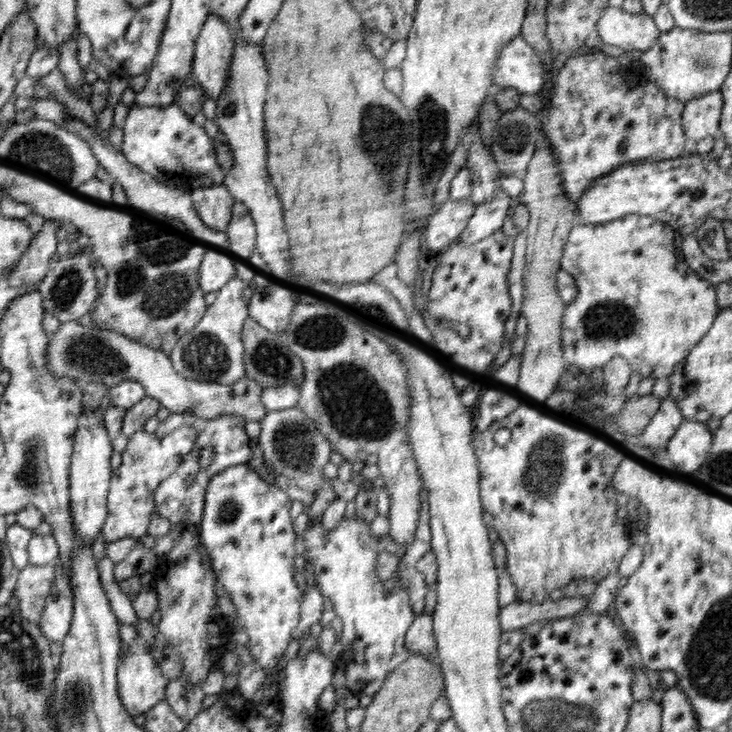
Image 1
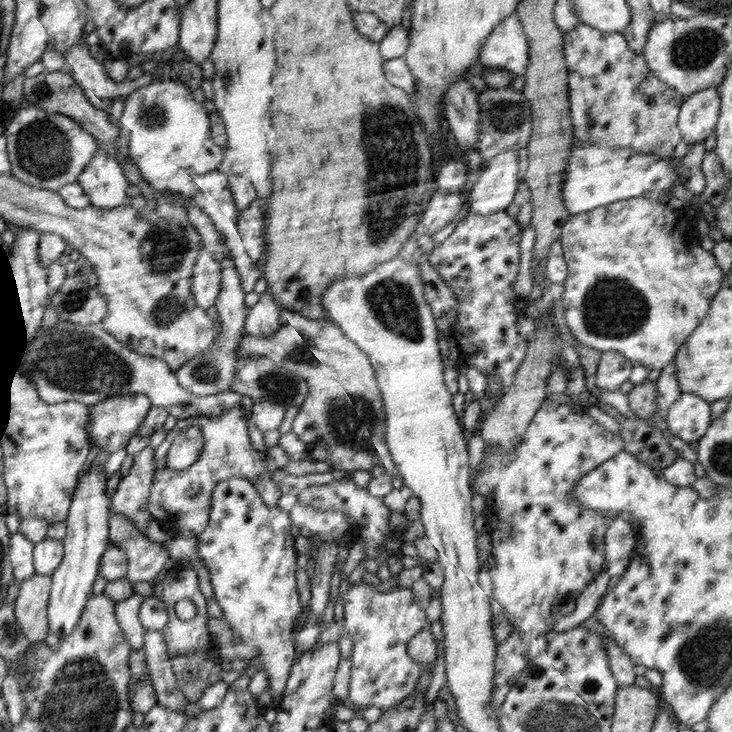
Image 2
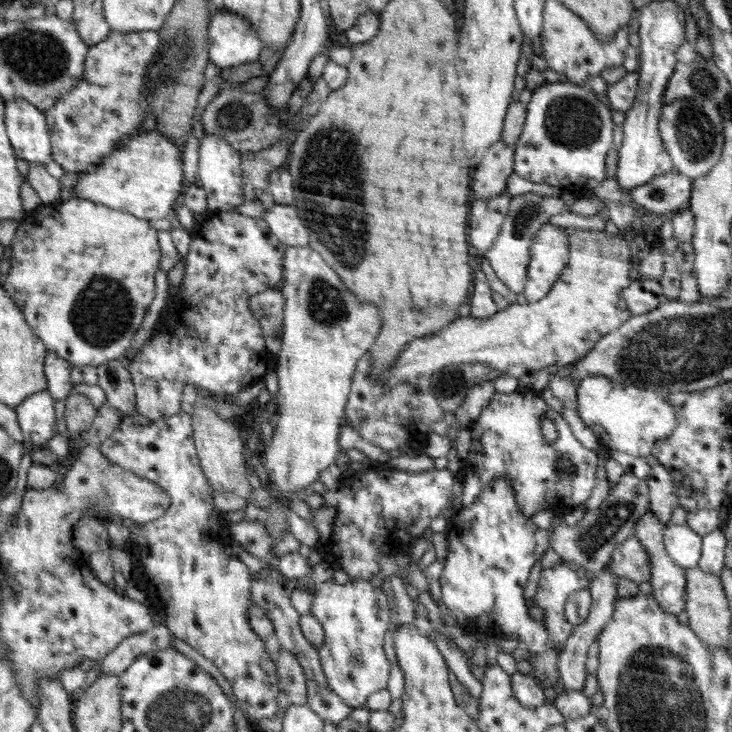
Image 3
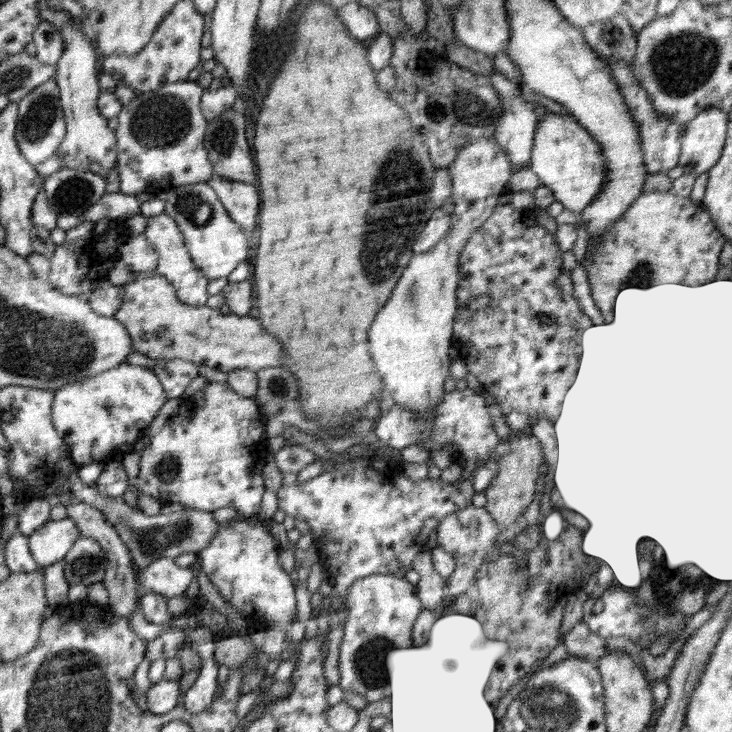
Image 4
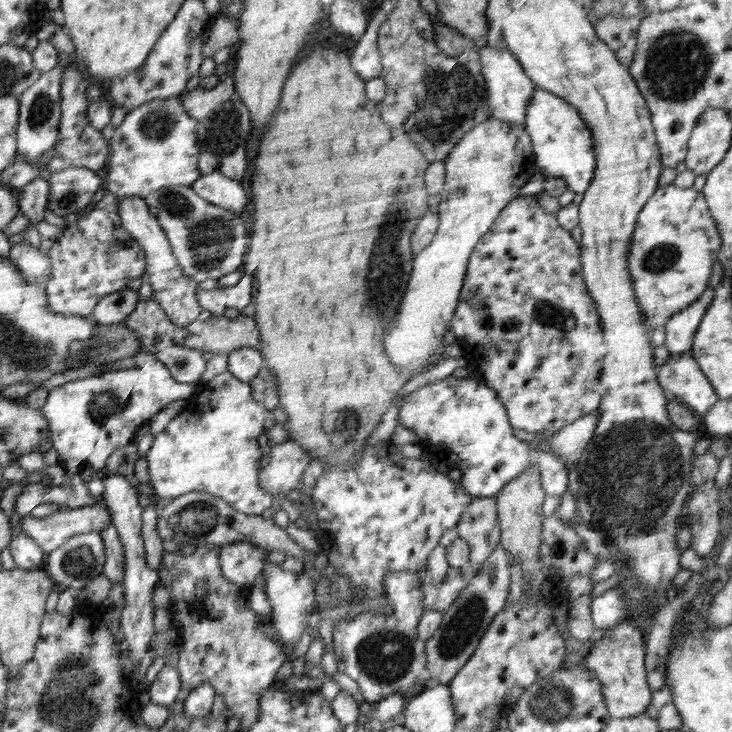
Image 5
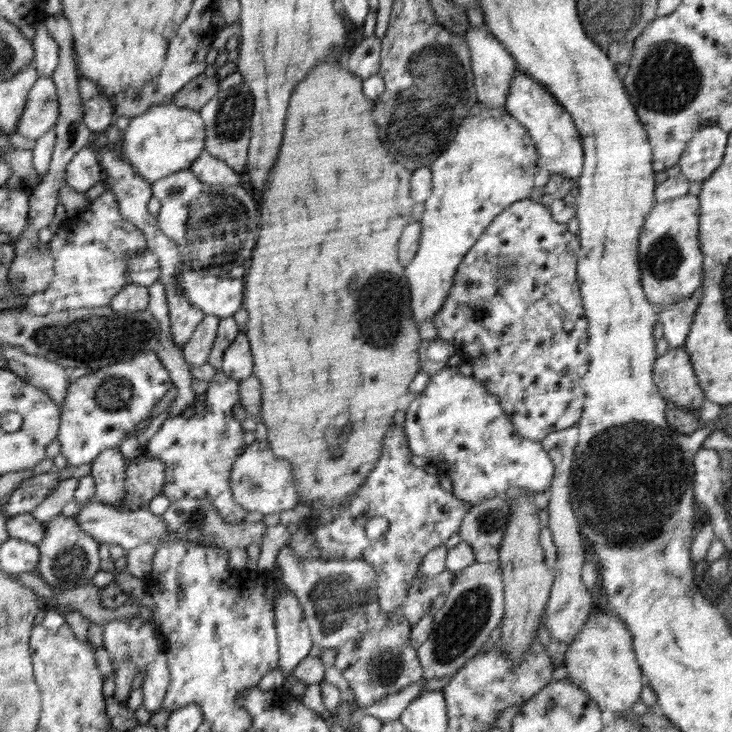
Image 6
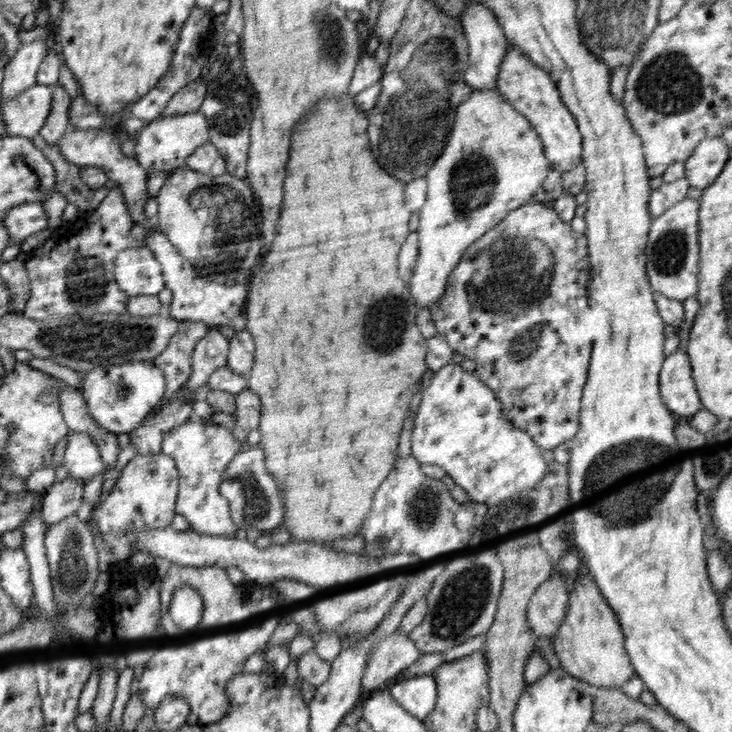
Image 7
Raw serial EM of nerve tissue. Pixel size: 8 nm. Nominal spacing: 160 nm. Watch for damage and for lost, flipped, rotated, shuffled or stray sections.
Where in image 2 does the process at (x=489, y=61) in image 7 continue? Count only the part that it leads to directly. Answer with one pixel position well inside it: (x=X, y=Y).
(x=498, y=185)

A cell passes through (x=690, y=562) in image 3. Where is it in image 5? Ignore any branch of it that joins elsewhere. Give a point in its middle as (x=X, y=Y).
(x=50, y=533)

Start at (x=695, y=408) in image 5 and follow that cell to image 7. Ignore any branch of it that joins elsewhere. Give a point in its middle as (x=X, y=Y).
(x=679, y=393)

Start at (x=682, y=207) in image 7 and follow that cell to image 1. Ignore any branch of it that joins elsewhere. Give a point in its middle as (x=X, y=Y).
(x=634, y=298)

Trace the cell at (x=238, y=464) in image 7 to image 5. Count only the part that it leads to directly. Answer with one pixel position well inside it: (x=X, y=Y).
(x=280, y=472)

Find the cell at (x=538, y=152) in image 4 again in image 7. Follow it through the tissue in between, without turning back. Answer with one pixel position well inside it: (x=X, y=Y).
(x=528, y=89)

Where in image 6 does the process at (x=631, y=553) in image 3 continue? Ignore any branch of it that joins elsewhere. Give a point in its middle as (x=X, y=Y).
(x=69, y=557)

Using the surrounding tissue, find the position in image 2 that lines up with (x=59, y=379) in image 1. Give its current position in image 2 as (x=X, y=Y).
(x=61, y=392)

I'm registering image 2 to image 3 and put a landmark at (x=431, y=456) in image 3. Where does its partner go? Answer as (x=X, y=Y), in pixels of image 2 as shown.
(x=305, y=463)

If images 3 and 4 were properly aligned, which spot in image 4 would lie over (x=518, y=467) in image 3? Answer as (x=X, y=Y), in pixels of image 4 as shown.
(x=213, y=467)

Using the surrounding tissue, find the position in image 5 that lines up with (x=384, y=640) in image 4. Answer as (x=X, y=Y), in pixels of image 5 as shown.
(x=389, y=634)

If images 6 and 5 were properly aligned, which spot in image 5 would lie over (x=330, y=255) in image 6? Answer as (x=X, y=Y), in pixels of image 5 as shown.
(x=335, y=249)

